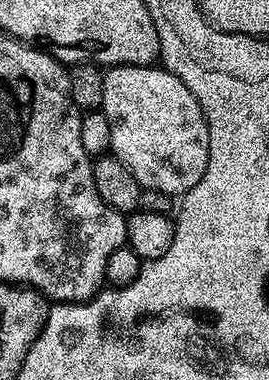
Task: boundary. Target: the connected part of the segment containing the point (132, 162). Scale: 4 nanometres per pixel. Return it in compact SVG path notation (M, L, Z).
M159 65L151 66L110 66L104 70L106 88L102 95L103 112L106 120L110 120L111 153L116 155L130 172L134 172L134 180L138 180L141 188L166 192L173 196L183 196L198 180L202 180L202 172L206 172L206 164L210 156L210 136L208 122L204 119L202 108L178 80L168 70Z

